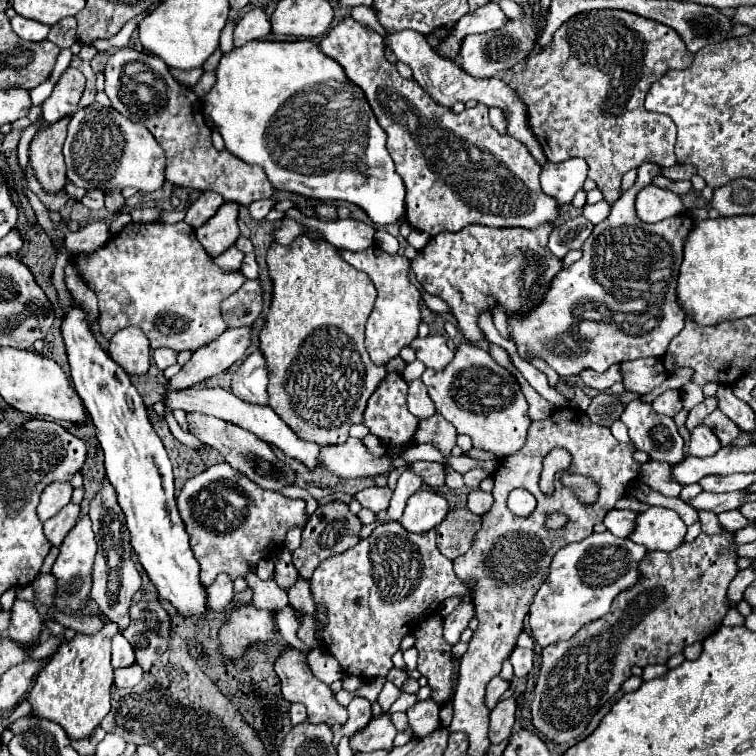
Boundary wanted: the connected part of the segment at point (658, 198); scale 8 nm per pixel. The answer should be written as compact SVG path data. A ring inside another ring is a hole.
M647 185L645 189L639 191L635 207L637 207L637 217L645 223L657 223L667 217L685 213L685 207L683 207L679 195L675 195L667 189L655 187L655 185Z

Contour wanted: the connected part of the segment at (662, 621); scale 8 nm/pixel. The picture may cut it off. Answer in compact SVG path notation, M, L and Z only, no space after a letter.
M721 529L715 535L701 533L695 541L683 543L671 553L647 553L639 563L639 581L635 583L635 587L615 597L607 615L581 627L569 641L553 643L543 649L535 697L531 701L531 717L535 731L541 731L549 741L555 743L575 741L587 729L591 717L599 711L599 707L603 707L619 691L621 683L631 677L633 665L645 667L653 663L667 663L671 655L681 653L687 645L705 641L709 635L713 635L721 627L727 611L733 607L727 597L727 587L741 571L737 565L737 549L739 545L735 543L735 533Z

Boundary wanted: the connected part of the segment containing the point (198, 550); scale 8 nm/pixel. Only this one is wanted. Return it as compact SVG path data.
M241 477L241 491L251 499L251 503L247 508L244 521L235 527L235 529L227 529L227 531L217 531L217 533L207 533L207 527L203 527L203 513L199 509L199 515L189 513L189 497L183 499L183 491L179 495L179 513L181 519L187 527L189 533L189 543L191 543L191 551L195 553L195 559L201 565L201 581L205 587L209 587L219 573L227 573L233 581L237 577L243 577L247 581L247 587L253 591L253 599L251 605L255 605L257 609L269 609L269 611L281 611L283 607L289 605L287 593L283 593L276 583L271 586L269 580L261 581L255 573L255 567L261 559L267 557L267 551L279 551L283 549L285 543L285 535L291 527L305 527L305 523L309 521L307 509L305 509L305 501L303 499L289 499L281 493L267 493L265 489L259 489L259 485L255 485L253 481L249 481L247 477Z

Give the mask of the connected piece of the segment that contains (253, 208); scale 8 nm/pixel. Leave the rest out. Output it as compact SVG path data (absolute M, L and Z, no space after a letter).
M271 199L253 201L253 203L249 205L249 213L251 213L253 219L263 219L263 217L271 211L271 207L273 207L273 201L271 201Z

